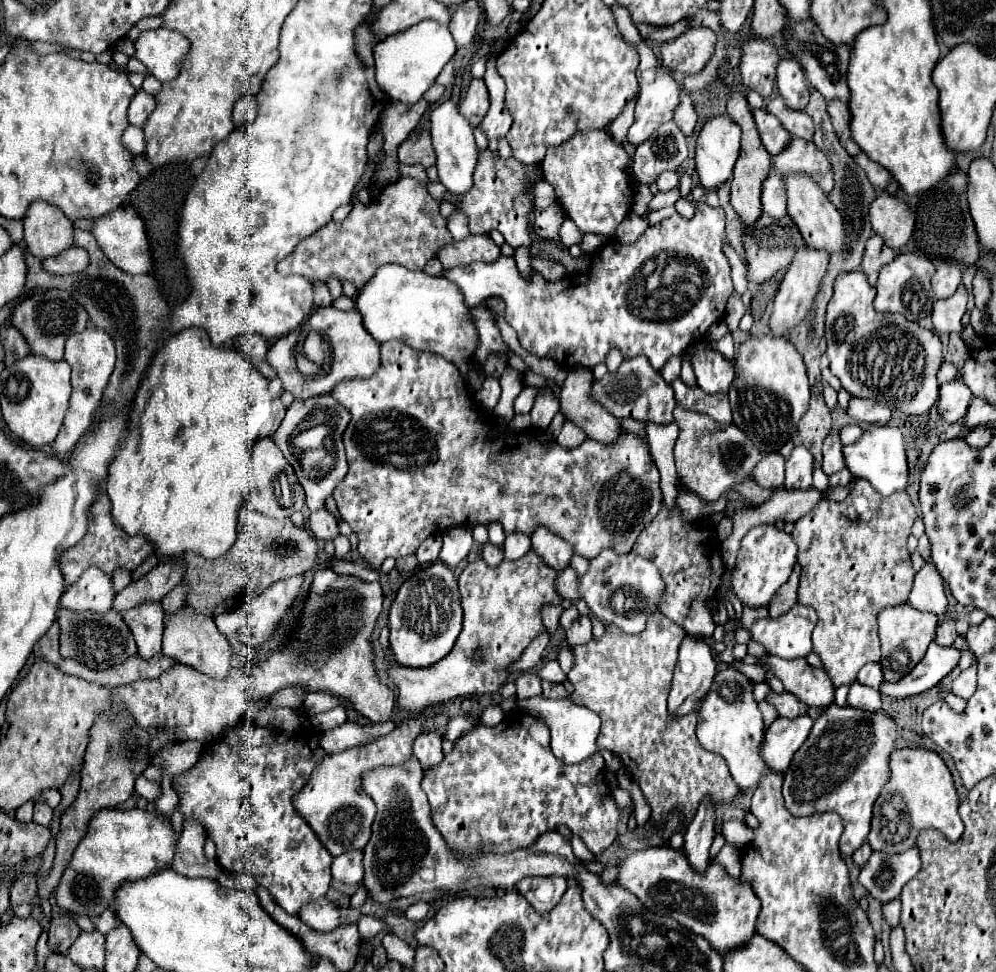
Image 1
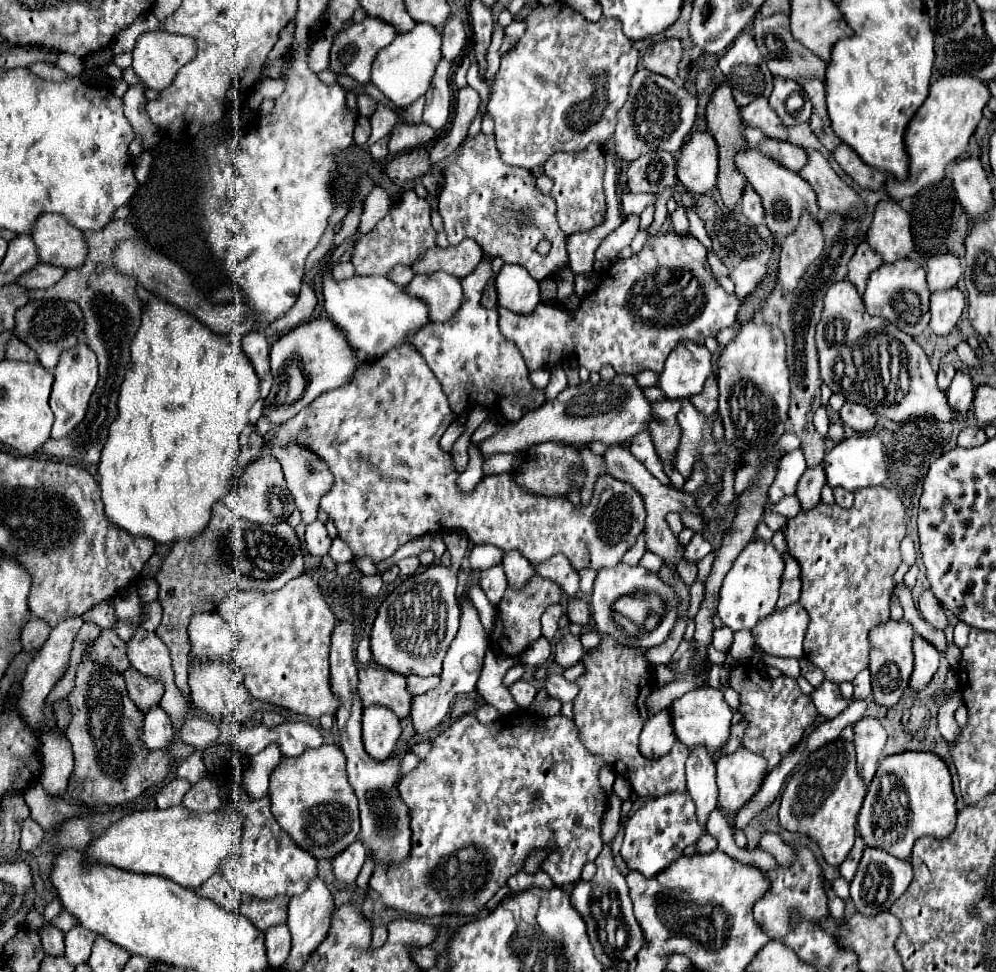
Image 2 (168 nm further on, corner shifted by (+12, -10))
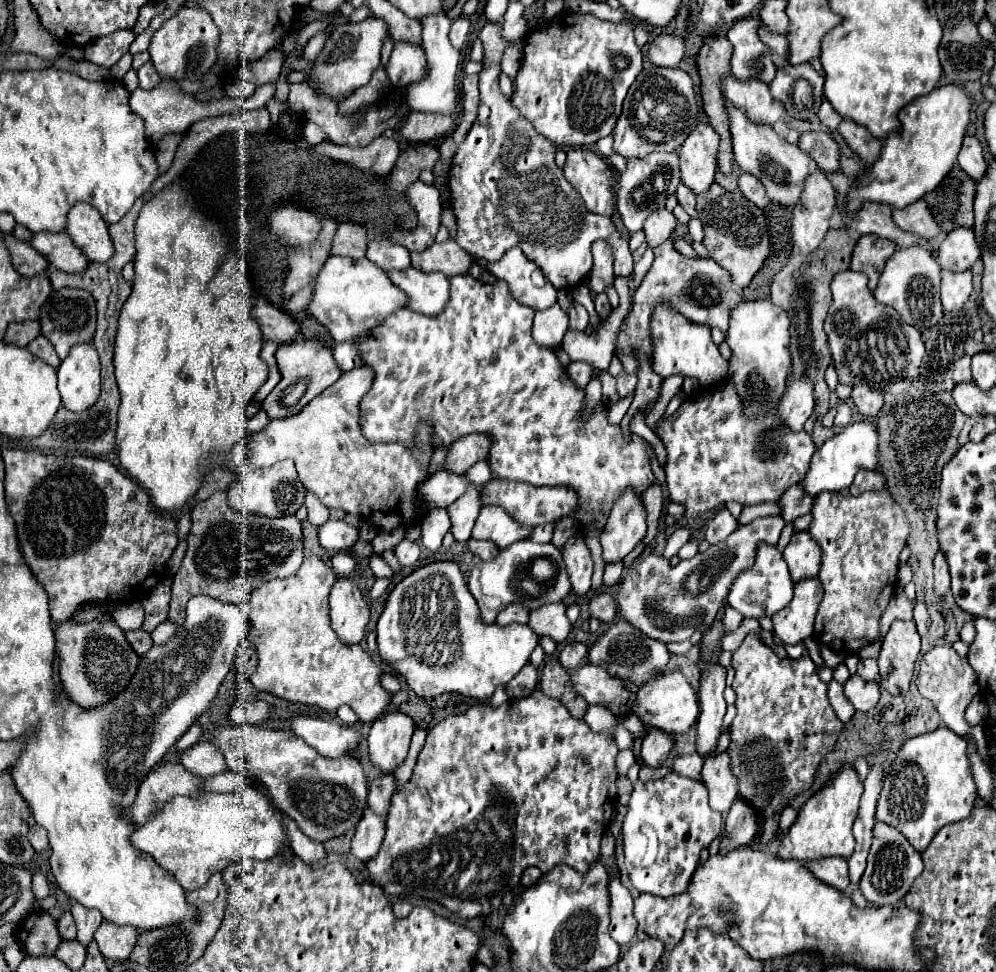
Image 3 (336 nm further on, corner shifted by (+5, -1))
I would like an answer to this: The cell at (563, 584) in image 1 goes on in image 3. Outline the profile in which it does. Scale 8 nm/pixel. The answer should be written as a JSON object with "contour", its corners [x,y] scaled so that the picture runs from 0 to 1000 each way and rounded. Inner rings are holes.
{"contour":[[[598,611],[594,617],[592,617],[592,634],[596,636],[602,636],[604,640],[614,640],[620,632],[620,623],[618,623],[618,617],[612,613],[612,611]]]}

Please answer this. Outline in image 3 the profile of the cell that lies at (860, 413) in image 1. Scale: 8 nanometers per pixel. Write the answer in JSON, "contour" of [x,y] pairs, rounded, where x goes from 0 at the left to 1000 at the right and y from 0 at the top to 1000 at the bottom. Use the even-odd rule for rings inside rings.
{"contour":[[[857,395],[855,397],[855,412],[857,412],[857,418],[861,422],[861,426],[869,428],[869,430],[876,430],[884,424],[886,420],[886,405],[869,395]]]}

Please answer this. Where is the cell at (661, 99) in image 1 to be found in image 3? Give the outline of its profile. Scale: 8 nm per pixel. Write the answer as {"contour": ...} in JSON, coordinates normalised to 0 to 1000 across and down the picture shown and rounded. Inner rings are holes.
{"contour":[[[651,70],[641,76],[627,101],[624,117],[616,130],[616,156],[633,163],[647,163],[655,156],[677,156],[699,128],[699,101],[695,82],[683,70]]]}

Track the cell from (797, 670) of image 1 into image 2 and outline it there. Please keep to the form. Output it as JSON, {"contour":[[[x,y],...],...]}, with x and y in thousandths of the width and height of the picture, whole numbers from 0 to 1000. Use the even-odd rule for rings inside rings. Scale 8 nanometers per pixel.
{"contour":[[[828,699],[822,707],[818,707],[812,717],[814,717],[814,721],[818,723],[820,736],[826,738],[828,742],[838,740],[840,734],[844,734],[844,729],[848,729],[848,727],[852,725],[852,721],[844,719],[842,707],[836,705],[836,703],[830,701],[830,699]]]}

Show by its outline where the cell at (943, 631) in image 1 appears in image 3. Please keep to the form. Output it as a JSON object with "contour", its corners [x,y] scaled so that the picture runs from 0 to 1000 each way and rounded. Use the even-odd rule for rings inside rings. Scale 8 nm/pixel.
{"contour":[[[946,564],[940,568],[938,574],[938,603],[942,611],[950,611],[954,607],[954,591],[952,591],[952,580]]]}

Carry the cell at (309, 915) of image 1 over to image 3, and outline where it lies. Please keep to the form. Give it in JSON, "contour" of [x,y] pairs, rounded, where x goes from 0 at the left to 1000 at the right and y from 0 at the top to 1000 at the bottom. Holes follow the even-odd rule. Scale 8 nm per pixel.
{"contour":[[[285,840],[285,850],[289,852],[289,860],[291,860],[291,868],[293,868],[295,879],[299,879],[307,889],[321,887],[327,881],[325,870],[321,866],[315,866],[313,862],[305,860],[303,854],[297,850],[297,846],[291,844],[289,840]]]}

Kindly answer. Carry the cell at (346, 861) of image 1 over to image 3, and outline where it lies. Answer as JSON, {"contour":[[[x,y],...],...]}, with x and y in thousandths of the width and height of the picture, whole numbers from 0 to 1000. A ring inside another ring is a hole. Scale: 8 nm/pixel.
{"contour":[[[367,829],[365,831],[365,840],[359,846],[357,858],[353,862],[353,879],[357,883],[361,883],[363,887],[371,885],[382,874],[386,858],[388,858],[388,846],[386,846],[386,842],[382,842],[376,833],[371,833]]]}

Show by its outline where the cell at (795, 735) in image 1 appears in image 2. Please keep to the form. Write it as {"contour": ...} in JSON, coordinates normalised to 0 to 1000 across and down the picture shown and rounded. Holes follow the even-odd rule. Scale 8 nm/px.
{"contour":[[[742,769],[738,775],[728,777],[720,785],[722,830],[738,834],[746,830],[764,810],[770,799],[768,779]]]}

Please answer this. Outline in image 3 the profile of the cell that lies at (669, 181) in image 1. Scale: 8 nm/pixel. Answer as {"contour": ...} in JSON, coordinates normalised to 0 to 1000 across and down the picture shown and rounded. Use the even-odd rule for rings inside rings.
{"contour":[[[669,214],[665,216],[657,216],[649,228],[647,228],[647,241],[649,241],[649,251],[653,255],[663,253],[665,249],[673,247],[679,239],[679,230],[681,226],[677,224],[675,218],[671,218]]]}

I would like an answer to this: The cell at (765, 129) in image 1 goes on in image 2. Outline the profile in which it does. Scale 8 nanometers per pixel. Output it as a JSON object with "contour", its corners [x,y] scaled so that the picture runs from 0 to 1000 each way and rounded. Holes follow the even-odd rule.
{"contour":[[[768,143],[760,149],[762,155],[768,155],[770,162],[776,162],[778,168],[786,170],[788,174],[794,174],[794,176],[802,176],[810,162],[808,162],[808,153],[806,151],[798,151],[796,147],[790,147],[790,145],[776,145],[776,143]]]}

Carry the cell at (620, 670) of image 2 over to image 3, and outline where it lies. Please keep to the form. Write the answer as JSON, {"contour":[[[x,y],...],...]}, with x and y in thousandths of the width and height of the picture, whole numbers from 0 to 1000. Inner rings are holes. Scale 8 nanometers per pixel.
{"contour":[[[620,745],[620,749],[618,749],[618,753],[616,753],[616,759],[618,759],[618,765],[620,765],[622,772],[627,772],[627,770],[631,770],[631,767],[637,765],[637,763],[635,763],[635,755],[633,755],[631,751],[627,751],[622,745]]]}

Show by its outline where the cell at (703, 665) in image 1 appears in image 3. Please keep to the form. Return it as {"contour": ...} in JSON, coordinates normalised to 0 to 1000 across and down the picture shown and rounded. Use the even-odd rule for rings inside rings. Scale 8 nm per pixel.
{"contour":[[[651,753],[651,757],[645,761],[645,770],[643,770],[643,782],[647,784],[647,788],[653,790],[663,790],[673,772],[677,770],[677,761],[673,757],[667,757],[667,753]]]}

